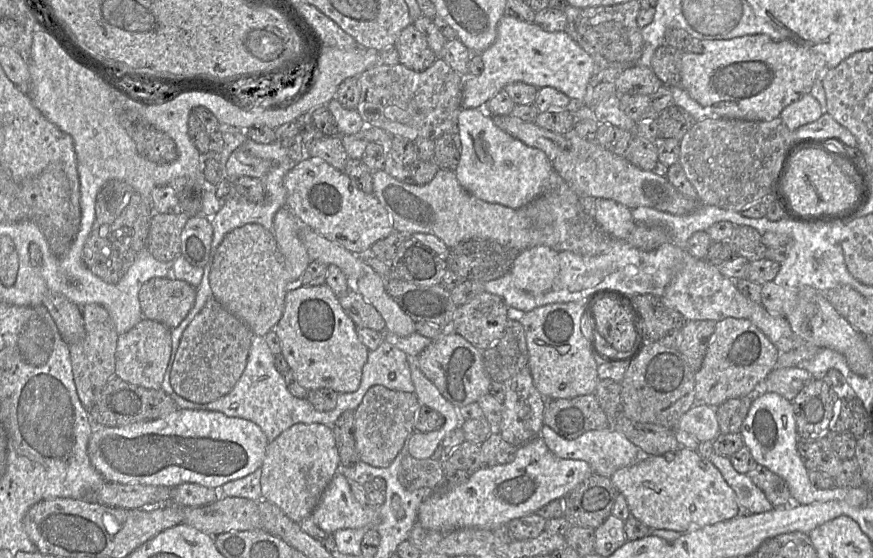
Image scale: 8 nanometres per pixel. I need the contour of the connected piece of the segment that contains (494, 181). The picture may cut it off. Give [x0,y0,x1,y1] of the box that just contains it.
[455,108,555,208]

